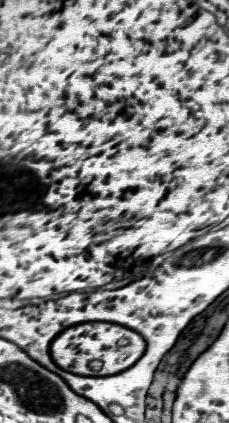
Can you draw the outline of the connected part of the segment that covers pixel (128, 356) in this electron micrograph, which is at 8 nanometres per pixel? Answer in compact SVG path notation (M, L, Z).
M79 323L73 327L67 327L51 341L49 349L53 361L75 375L115 375L141 359L145 353L145 341L139 333L121 327L117 323Z

